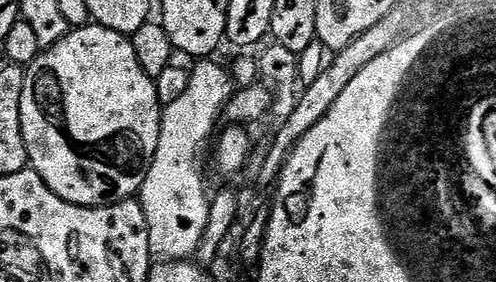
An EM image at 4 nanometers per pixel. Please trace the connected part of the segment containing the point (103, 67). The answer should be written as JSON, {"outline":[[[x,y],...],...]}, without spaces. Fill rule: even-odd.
{"outline":[[[95,24],[69,29],[67,36],[58,40],[58,44],[41,49],[39,56],[25,69],[24,75],[26,84],[22,87],[22,136],[26,140],[31,169],[36,170],[44,183],[58,196],[62,196],[62,200],[79,206],[114,206],[135,199],[146,180],[146,172],[150,172],[154,152],[158,152],[162,107],[154,79],[142,72],[142,64],[138,64],[138,56],[134,56],[131,37]]]}

